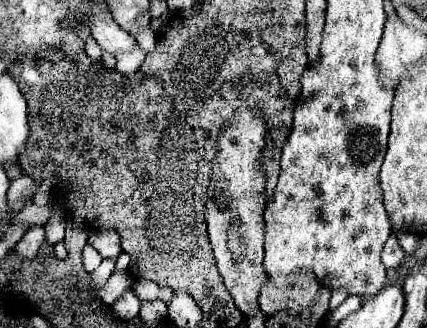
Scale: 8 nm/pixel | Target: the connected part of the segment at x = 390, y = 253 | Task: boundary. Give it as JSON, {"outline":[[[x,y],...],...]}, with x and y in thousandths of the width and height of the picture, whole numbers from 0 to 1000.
{"outline":[[[916,716],[916,723],[906,729],[906,741],[902,741],[902,759],[897,759],[897,808],[902,808],[906,820],[925,820],[925,814],[934,814],[934,802],[939,802],[944,784],[948,784],[944,759],[934,753],[925,716]]]}

